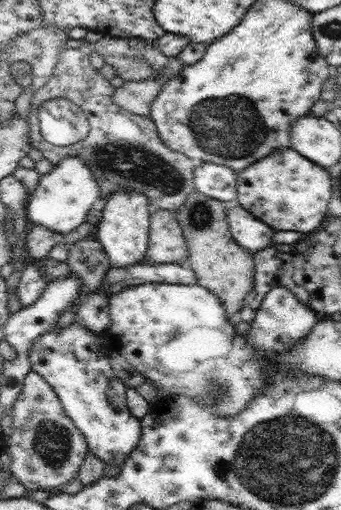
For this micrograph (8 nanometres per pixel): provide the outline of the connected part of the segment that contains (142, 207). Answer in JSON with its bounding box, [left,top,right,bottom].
[95,190,151,267]

